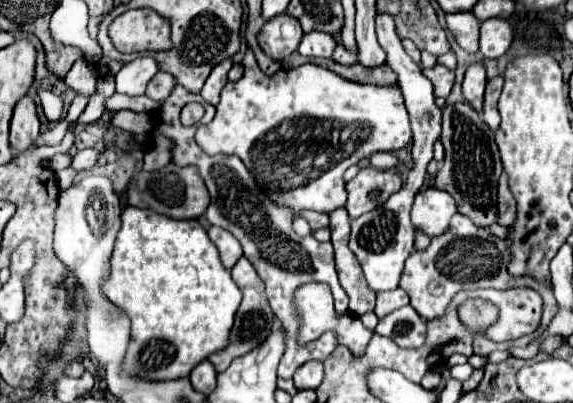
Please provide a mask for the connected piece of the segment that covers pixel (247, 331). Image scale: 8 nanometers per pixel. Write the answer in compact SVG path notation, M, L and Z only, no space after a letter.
M239 258L239 262L231 268L231 276L235 280L235 284L241 288L243 292L243 302L237 310L237 316L235 316L235 326L231 330L231 344L225 348L225 350L219 350L215 354L209 356L209 362L215 366L217 372L223 372L233 358L241 356L241 354L247 354L249 350L253 350L253 346L261 344L267 336L269 336L269 330L273 328L273 320L275 320L275 314L269 306L269 300L265 296L265 286L261 282L261 278L257 276L255 268L245 260L245 258Z

